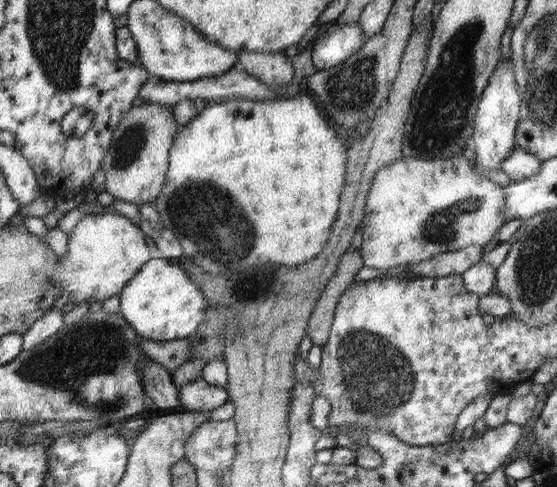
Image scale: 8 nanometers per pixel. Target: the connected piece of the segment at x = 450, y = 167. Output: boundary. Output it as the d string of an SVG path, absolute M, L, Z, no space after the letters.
M456 154L456 156L449 159L424 159L403 156L397 161L392 162L388 166L378 170L373 180L372 189L366 198L365 203L365 218L362 223L362 248L359 250L361 258L364 260L364 266L373 269L388 270L393 267L401 269L404 266L410 266L423 261L428 261L431 257L436 257L438 254L453 252L466 249L468 246L487 245L494 236L499 232L499 229L508 221L505 220L504 214L501 210L505 209L505 192L503 186L492 182L485 176L479 175L472 168L472 164L465 158L463 154Z

